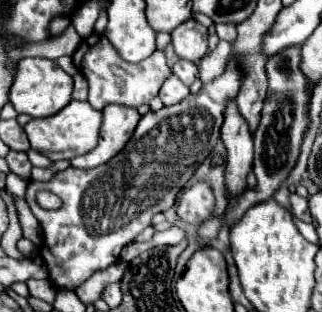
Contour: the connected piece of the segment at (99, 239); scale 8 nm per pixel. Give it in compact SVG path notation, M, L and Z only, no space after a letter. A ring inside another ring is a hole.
M230 59L226 73L210 83L204 83L196 95L188 95L180 103L162 107L160 111L148 111L140 119L134 137L108 163L94 167L94 169L84 169L84 171L68 167L66 171L56 173L52 177L52 181L48 181L48 183L30 181L28 191L26 191L26 203L30 205L34 217L42 225L44 245L42 245L40 255L46 263L50 281L58 289L74 291L78 285L82 285L86 279L90 279L96 271L102 271L102 269L110 267L112 263L116 263L120 259L120 251L128 243L132 243L140 231L150 227L150 221L156 213L174 207L176 195L180 193L184 183L192 177L192 173L210 155L216 141L220 139L220 125L224 121L224 105L228 103L228 99L236 97L236 93L240 89L240 77L242 77L242 73L234 65L234 59ZM42 189L56 193L62 199L62 207L56 211L56 219L50 219L50 211L40 209L36 203L36 193Z

